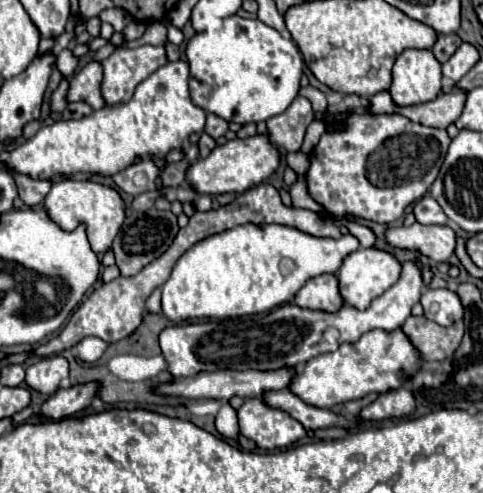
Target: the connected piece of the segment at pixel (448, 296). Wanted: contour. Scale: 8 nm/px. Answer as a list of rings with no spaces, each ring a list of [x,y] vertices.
[[[426,289],[420,299],[424,307],[424,317],[438,325],[452,325],[462,319],[464,307],[458,293],[450,289]]]

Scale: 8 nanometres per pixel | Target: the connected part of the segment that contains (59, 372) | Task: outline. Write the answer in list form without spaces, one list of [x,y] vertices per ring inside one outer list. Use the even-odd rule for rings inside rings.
[[[54,355],[54,357],[44,357],[34,365],[28,365],[24,383],[30,389],[36,389],[38,393],[52,395],[58,389],[60,381],[66,377],[68,377],[68,361],[60,355]]]

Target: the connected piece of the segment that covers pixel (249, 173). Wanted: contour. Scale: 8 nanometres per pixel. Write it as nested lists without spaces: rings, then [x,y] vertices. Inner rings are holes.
[[[254,135],[246,139],[228,141],[222,147],[212,149],[204,159],[198,159],[186,169],[186,183],[198,195],[222,195],[222,193],[244,193],[264,179],[268,179],[280,163],[278,149],[268,141],[268,135]]]

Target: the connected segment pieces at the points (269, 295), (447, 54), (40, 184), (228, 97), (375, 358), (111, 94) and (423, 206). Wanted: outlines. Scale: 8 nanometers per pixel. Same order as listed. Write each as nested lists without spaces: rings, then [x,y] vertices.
[[[240,225],[216,235],[206,237],[204,241],[190,247],[174,265],[168,281],[162,287],[162,313],[174,321],[182,323],[188,319],[228,319],[228,317],[242,317],[254,313],[272,311],[278,305],[292,303],[298,289],[316,275],[322,273],[336,273],[346,255],[360,247],[354,235],[342,235],[340,239],[326,239],[326,237],[312,237],[292,227],[284,225]]]
[[[456,33],[438,35],[438,41],[436,41],[436,45],[432,47],[432,53],[434,53],[434,57],[436,57],[440,63],[446,63],[446,61],[454,55],[454,51],[460,47],[460,43],[462,43],[462,39],[460,39]]]
[[[12,173],[16,185],[18,185],[18,193],[20,199],[28,205],[28,207],[38,207],[42,203],[42,199],[46,197],[48,189],[50,189],[50,181],[32,181],[30,177],[24,175],[16,175]]]
[[[232,15],[224,19],[222,29],[214,33],[198,33],[190,39],[188,49],[188,63],[190,63],[190,93],[192,103],[200,109],[214,113],[226,121],[234,123],[258,123],[266,121],[278,113],[282,113],[298,95],[300,77],[302,77],[302,55],[294,41],[282,37],[276,29],[264,25],[258,19],[244,19]]]
[[[374,329],[360,337],[356,343],[344,343],[334,353],[322,353],[308,361],[292,375],[292,385],[288,389],[298,395],[304,403],[312,407],[330,409],[338,403],[360,399],[368,393],[386,393],[390,389],[402,387],[412,373],[420,367],[420,355],[414,345],[404,337],[402,329],[392,333]]]
[[[142,45],[136,49],[114,49],[114,53],[102,61],[104,77],[100,83],[100,93],[104,97],[104,103],[128,103],[134,95],[136,85],[166,63],[168,57],[164,47]]]
[[[424,195],[420,201],[416,201],[414,215],[422,225],[448,225],[448,217],[430,195]]]

